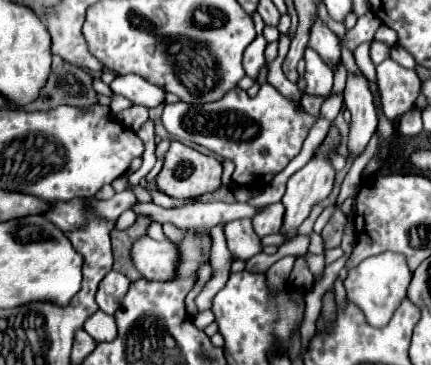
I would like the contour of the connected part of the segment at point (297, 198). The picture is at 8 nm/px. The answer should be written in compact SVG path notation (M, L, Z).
M332 124L324 142L320 144L320 148L314 152L314 156L308 160L308 164L304 168L300 168L298 172L294 172L286 184L286 194L282 198L282 204L286 208L286 214L284 214L284 226L282 226L282 232L288 234L288 238L294 238L296 236L296 230L298 226L304 222L304 218L308 216L308 212L312 210L314 204L322 202L324 198L328 198L328 194L332 192L332 186L334 186L334 176L336 176L336 170L332 168L330 164L330 154L336 152L336 148L340 146L340 132L338 128Z

